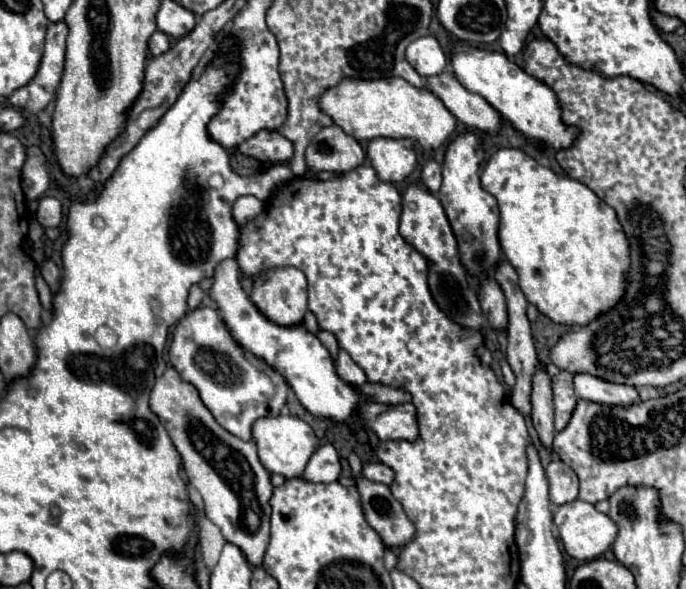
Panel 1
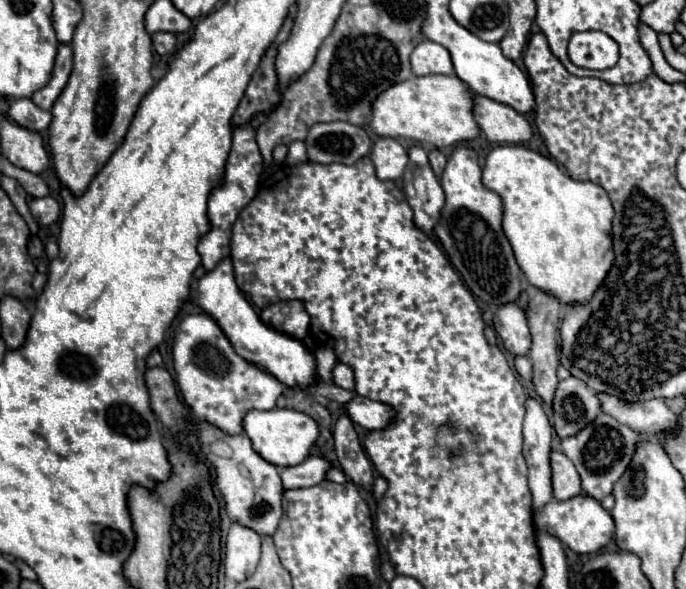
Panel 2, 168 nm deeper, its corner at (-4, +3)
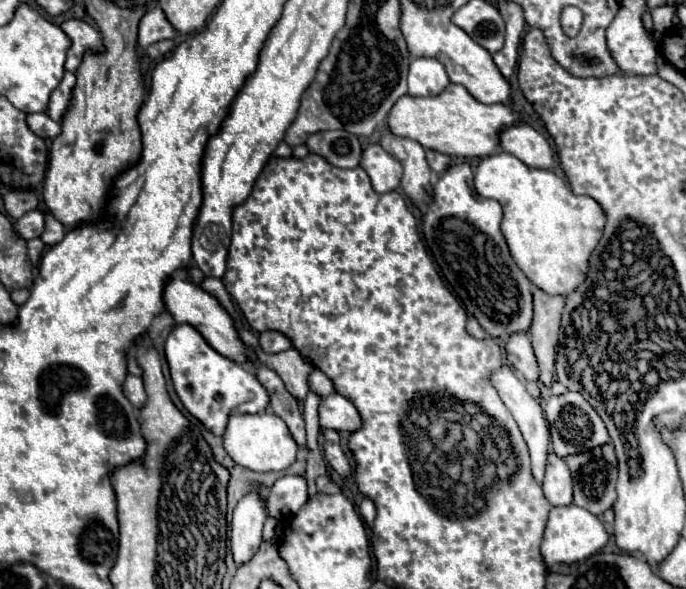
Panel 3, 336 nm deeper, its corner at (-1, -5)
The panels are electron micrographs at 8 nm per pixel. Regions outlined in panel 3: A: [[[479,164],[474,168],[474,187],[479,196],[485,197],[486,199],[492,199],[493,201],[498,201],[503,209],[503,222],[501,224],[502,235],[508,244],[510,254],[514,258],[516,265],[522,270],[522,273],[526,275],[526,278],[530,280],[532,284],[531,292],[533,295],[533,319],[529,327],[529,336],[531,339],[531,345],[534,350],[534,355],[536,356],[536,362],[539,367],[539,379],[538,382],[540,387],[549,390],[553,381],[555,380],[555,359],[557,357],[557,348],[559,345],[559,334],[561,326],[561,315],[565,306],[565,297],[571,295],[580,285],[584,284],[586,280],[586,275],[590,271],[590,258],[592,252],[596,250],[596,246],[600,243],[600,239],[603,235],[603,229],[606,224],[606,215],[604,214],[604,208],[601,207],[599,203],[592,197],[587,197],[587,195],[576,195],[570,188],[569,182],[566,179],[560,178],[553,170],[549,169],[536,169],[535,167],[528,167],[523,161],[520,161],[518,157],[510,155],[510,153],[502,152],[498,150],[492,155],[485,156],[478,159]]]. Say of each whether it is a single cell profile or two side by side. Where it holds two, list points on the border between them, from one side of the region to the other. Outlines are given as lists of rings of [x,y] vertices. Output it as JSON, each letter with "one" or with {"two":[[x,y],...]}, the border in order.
{"A":{"two":[[532,286],[537,286],[549,294],[561,294],[564,298]]}}

